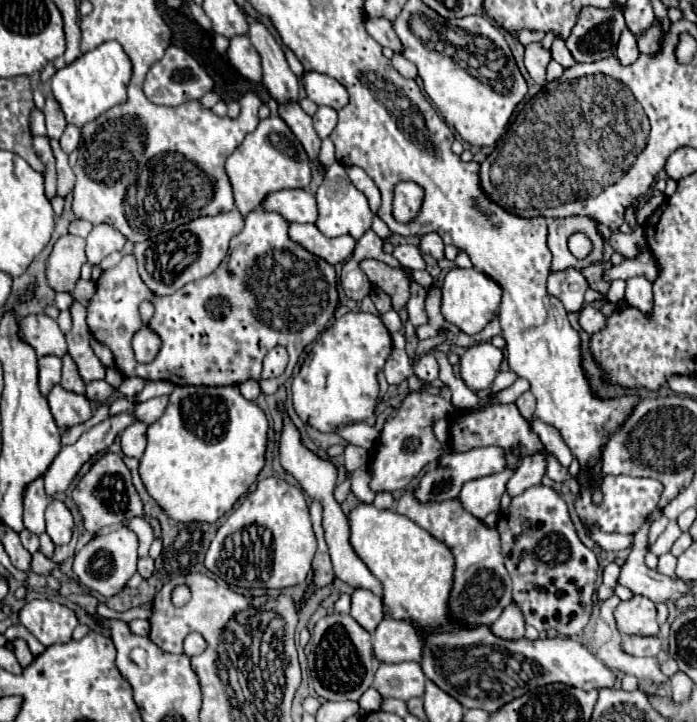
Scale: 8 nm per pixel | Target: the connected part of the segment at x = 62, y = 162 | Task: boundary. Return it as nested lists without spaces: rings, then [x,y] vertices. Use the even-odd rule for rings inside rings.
[[[53,139],[49,141],[53,147],[53,155],[55,155],[55,167],[57,167],[57,193],[65,199],[67,193],[73,189],[75,185],[75,173],[71,171],[69,163],[67,163],[67,155],[61,151],[59,143]]]

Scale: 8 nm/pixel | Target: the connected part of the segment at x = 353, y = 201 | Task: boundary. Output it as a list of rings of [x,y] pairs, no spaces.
[[[333,163],[325,171],[325,179],[321,187],[317,189],[317,221],[315,227],[325,235],[325,237],[339,237],[339,235],[351,235],[353,239],[359,239],[369,227],[371,227],[371,209],[367,203],[367,197],[355,189],[351,179],[345,173],[345,167],[341,163]]]

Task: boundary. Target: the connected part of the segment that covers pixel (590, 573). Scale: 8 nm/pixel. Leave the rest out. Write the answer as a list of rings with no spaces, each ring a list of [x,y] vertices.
[[[545,485],[529,487],[525,493],[513,497],[511,505],[505,511],[501,511],[497,531],[501,535],[505,567],[513,579],[513,603],[521,609],[525,623],[533,625],[539,633],[555,629],[561,637],[579,635],[583,627],[589,623],[589,617],[593,613],[593,593],[599,565],[595,553],[579,541],[565,501],[551,487]]]

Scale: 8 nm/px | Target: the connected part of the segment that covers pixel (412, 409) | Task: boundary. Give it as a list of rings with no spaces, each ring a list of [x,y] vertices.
[[[427,391],[409,393],[401,401],[397,415],[387,419],[381,429],[381,437],[379,443],[375,445],[375,453],[371,461],[371,489],[375,493],[407,489],[407,485],[421,473],[421,469],[427,463],[439,459],[443,447],[433,435],[433,425],[435,421],[445,419],[451,413],[455,413],[455,407],[447,403],[441,395],[431,395]]]

